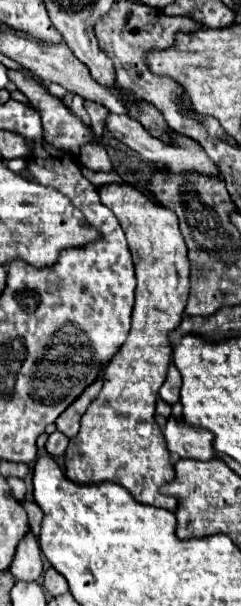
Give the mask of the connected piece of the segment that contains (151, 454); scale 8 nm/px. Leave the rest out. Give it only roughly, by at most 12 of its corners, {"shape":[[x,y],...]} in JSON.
{"shape":[[138,188],[100,200],[138,282],[130,334],[70,440],[72,482],[174,512],[154,406],[188,300],[176,214]]}

